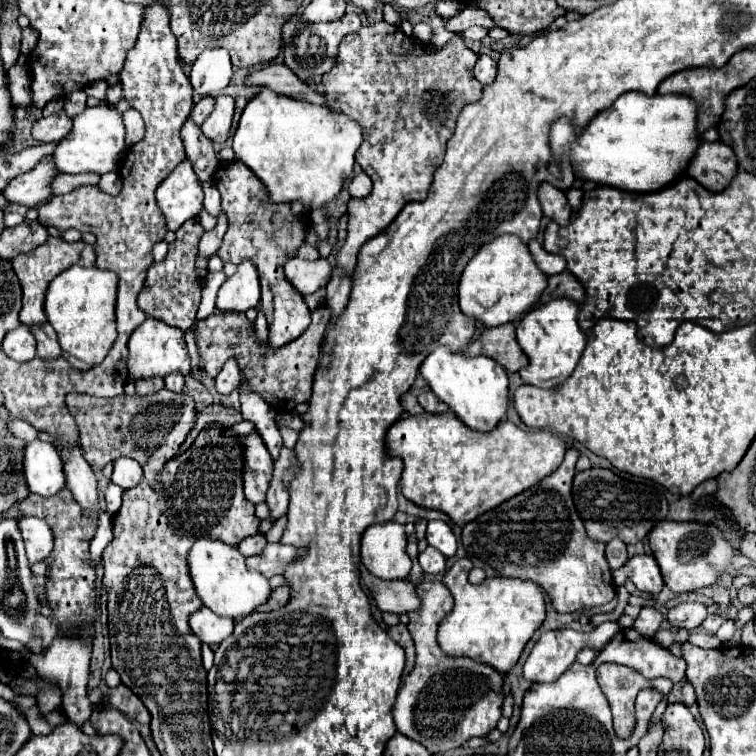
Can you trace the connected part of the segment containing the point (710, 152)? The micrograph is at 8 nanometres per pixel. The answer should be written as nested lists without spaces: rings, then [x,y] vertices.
[[[702,141],[694,159],[688,165],[688,175],[712,193],[718,193],[730,187],[738,171],[740,167],[732,147],[726,147],[720,141],[718,143]]]

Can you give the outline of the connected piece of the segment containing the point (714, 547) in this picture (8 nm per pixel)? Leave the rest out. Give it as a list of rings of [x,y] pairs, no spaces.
[[[662,521],[658,527],[654,527],[654,531],[650,531],[648,543],[662,571],[664,583],[674,593],[690,593],[712,585],[722,573],[730,571],[734,561],[734,547],[722,537],[716,525]]]

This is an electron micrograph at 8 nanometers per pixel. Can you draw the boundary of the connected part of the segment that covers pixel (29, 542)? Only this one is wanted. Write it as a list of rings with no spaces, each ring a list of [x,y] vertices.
[[[20,517],[18,529],[22,533],[30,565],[44,561],[52,551],[52,531],[48,523],[38,517]]]

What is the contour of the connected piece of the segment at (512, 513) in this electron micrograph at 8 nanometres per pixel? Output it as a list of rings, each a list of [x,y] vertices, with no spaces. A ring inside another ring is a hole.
[[[570,447],[564,455],[562,465],[554,473],[544,477],[534,487],[508,499],[506,503],[466,523],[462,529],[462,543],[470,555],[482,559],[504,577],[520,577],[520,579],[530,579],[538,583],[548,593],[552,607],[558,613],[574,613],[574,611],[600,607],[616,597],[612,569],[608,567],[608,561],[604,557],[604,543],[594,541],[586,535],[584,523],[578,517],[574,501],[572,501],[572,479],[576,475],[574,467],[576,467],[578,455],[580,453],[574,447]]]

